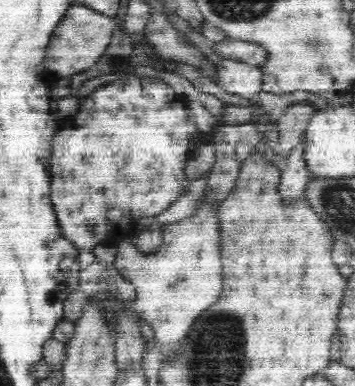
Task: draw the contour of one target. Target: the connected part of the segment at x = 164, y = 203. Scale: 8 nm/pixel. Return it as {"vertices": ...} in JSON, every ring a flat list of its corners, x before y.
{"vertices":[[132,76,132,78,126,78,126,80,118,80,118,82,110,84,110,86,102,85,92,91,87,98,86,102,79,104,82,108,73,116,74,120,70,122,70,126,59,129,57,134,53,136,49,169,51,174,51,202,53,203,54,212,57,214,57,221,60,223,61,234,64,234,65,238,73,242,78,250,93,252,95,246,106,240,108,226,111,223,133,222,139,218,158,215,160,212,164,212,180,196,180,188,184,186,184,168,188,164,186,154,190,152,188,150,188,138,194,136,198,144,204,138,200,138,200,134,198,134,195,118,192,118,188,106,184,102,180,102,180,100,172,102,172,100,176,100,176,93,172,92,172,87,166,86,164,81,144,80,144,78,136,80]]}

